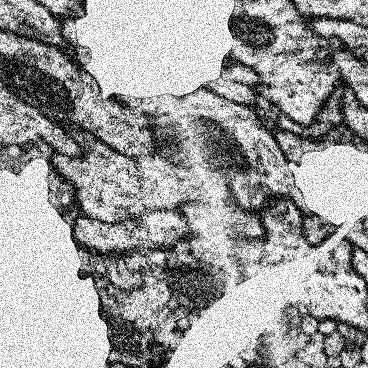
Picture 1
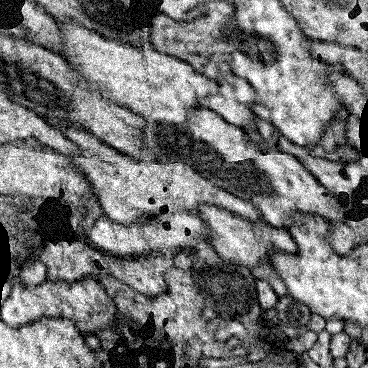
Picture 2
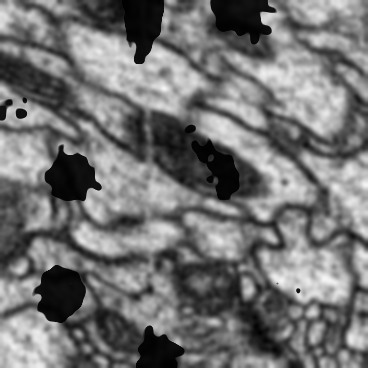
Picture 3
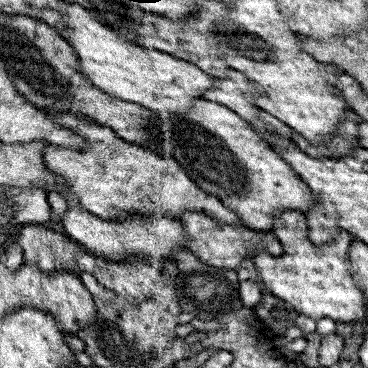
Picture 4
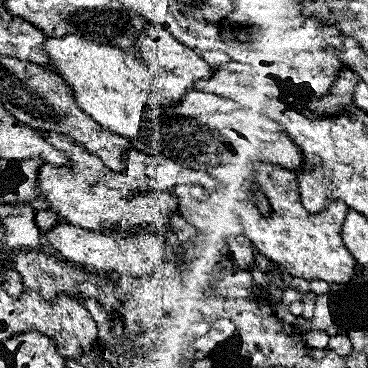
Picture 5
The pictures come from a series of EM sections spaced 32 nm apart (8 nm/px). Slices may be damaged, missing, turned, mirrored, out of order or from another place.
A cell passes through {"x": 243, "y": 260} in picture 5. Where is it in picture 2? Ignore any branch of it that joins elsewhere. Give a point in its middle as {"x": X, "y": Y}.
{"x": 268, "y": 298}

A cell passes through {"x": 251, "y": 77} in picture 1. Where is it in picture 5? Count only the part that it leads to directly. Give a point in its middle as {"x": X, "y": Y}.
{"x": 230, "y": 82}

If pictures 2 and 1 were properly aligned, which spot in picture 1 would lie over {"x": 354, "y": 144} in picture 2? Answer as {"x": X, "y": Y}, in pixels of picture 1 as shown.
{"x": 347, "y": 121}

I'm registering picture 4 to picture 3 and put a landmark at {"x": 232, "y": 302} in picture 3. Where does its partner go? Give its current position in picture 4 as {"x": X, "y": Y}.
{"x": 234, "y": 306}

